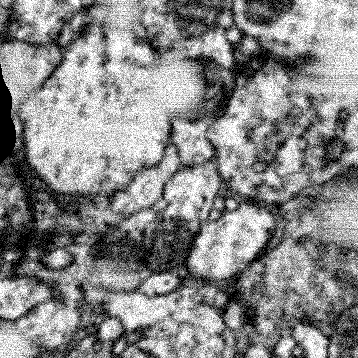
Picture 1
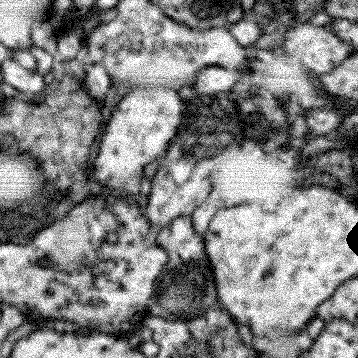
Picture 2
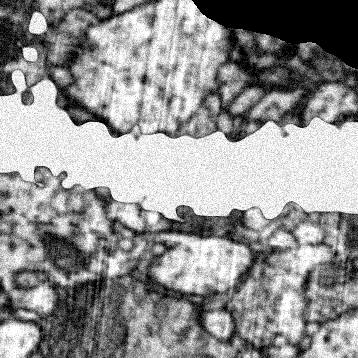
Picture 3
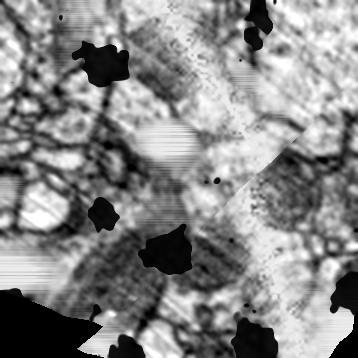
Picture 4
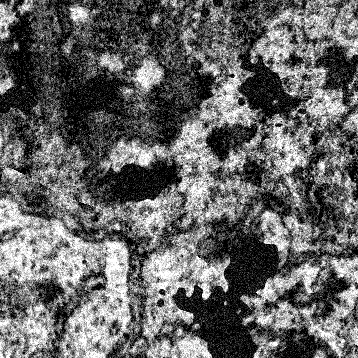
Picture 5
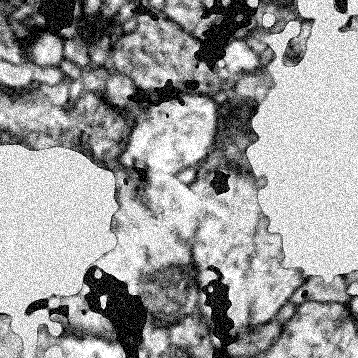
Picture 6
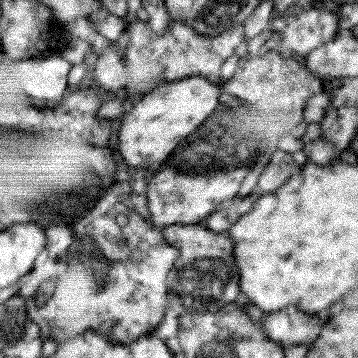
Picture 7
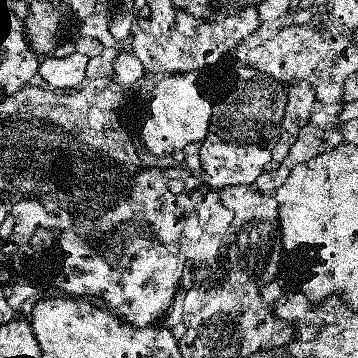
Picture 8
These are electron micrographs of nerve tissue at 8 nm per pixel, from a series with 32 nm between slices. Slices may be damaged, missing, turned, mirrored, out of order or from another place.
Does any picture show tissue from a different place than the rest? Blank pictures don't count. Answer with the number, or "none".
5

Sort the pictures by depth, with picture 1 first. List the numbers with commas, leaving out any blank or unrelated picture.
1, 2, 6, 3, 8, 7, 4

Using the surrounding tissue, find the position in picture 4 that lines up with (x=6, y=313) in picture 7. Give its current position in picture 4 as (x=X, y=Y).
(x=203, y=353)

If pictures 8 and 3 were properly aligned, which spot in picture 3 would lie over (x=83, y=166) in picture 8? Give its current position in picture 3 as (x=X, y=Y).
(x=105, y=314)

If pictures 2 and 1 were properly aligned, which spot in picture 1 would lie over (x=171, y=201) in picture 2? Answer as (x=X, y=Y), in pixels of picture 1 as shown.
(x=196, y=186)

